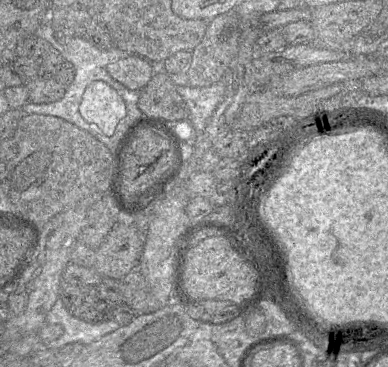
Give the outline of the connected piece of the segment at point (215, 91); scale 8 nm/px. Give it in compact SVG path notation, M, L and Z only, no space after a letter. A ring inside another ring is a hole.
M220 80L207 87L176 86L177 92L188 107L188 120L201 134L209 118L227 94L228 82Z

